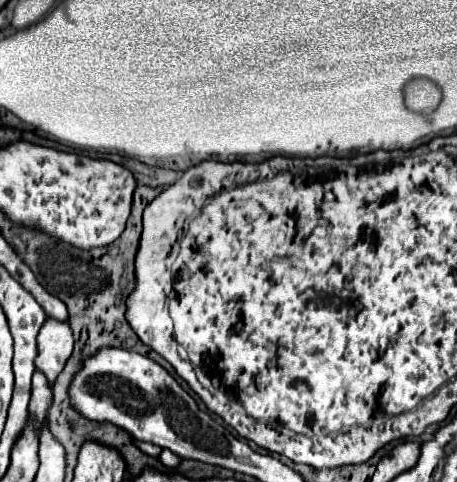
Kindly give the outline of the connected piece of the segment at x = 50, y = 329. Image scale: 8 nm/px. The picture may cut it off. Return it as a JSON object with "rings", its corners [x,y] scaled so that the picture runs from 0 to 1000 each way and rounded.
{"rings":[[[105,658],[83,691],[83,737],[74,745],[74,757],[105,782],[109,799],[118,795],[123,774],[140,766],[140,753],[158,737],[158,720],[162,699],[153,674]]]}

